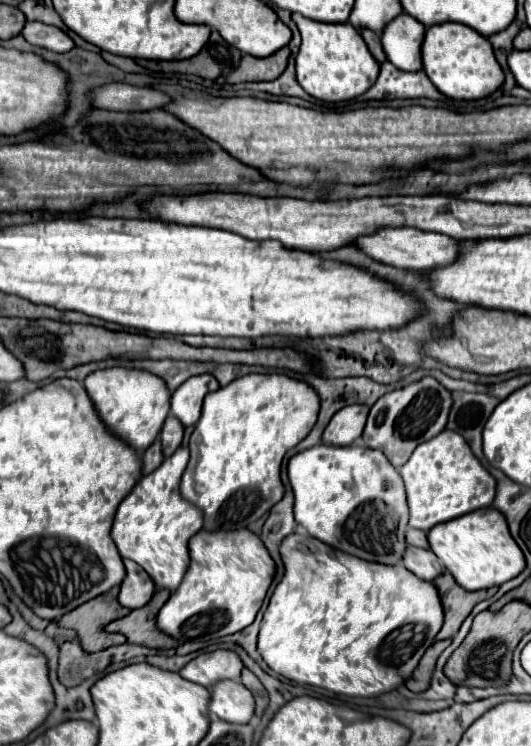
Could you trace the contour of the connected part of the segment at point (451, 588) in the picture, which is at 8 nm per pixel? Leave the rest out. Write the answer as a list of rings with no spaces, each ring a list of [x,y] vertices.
[[[448,572],[434,578],[434,586],[436,586],[438,594],[440,594],[442,608],[444,608],[444,624],[442,624],[440,632],[436,634],[436,640],[452,638],[458,632],[458,628],[462,626],[464,618],[472,612],[472,608],[478,602],[494,596],[496,590],[498,590],[498,588],[490,588],[490,590],[468,592],[468,590],[460,588]]]

